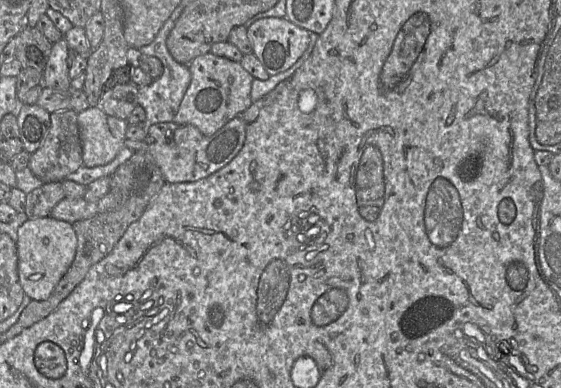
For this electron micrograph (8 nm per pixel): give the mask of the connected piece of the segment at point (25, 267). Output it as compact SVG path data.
M51 216L28 219L17 231L18 276L25 295L32 300L47 299L70 268L77 249L73 225Z

